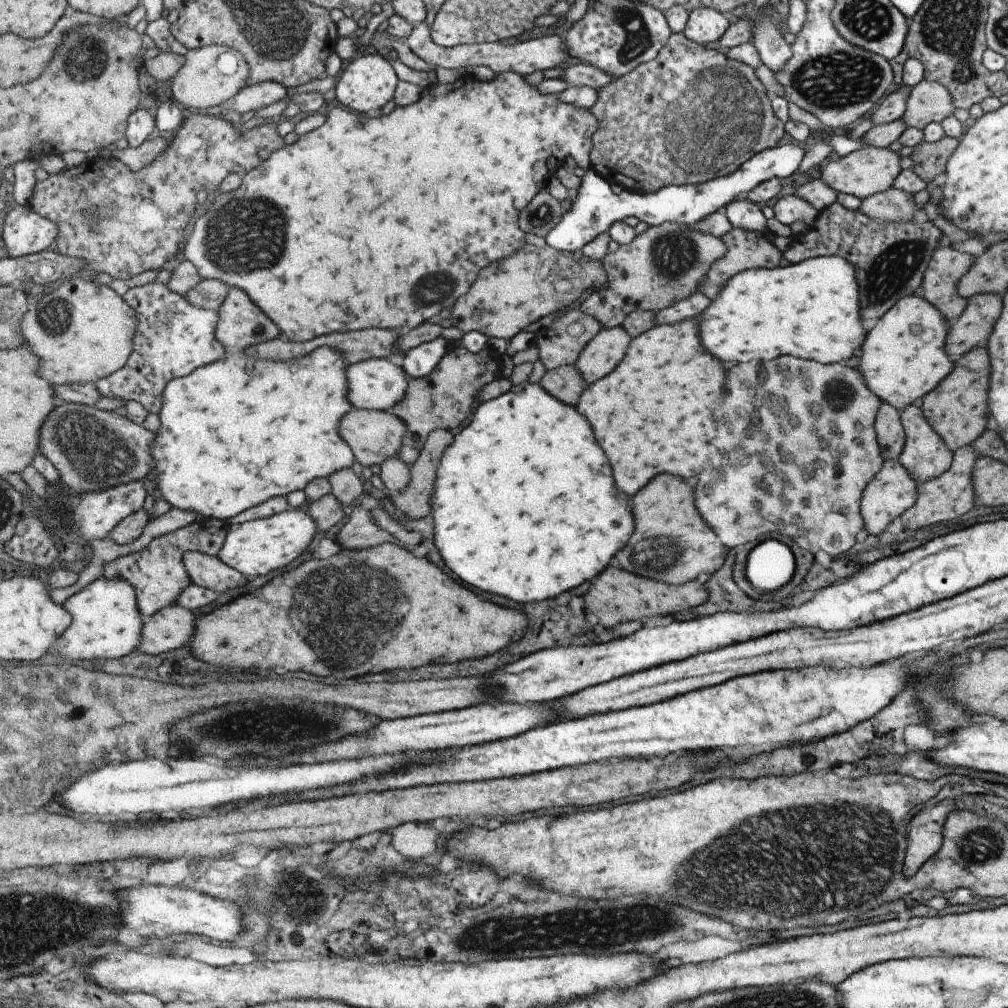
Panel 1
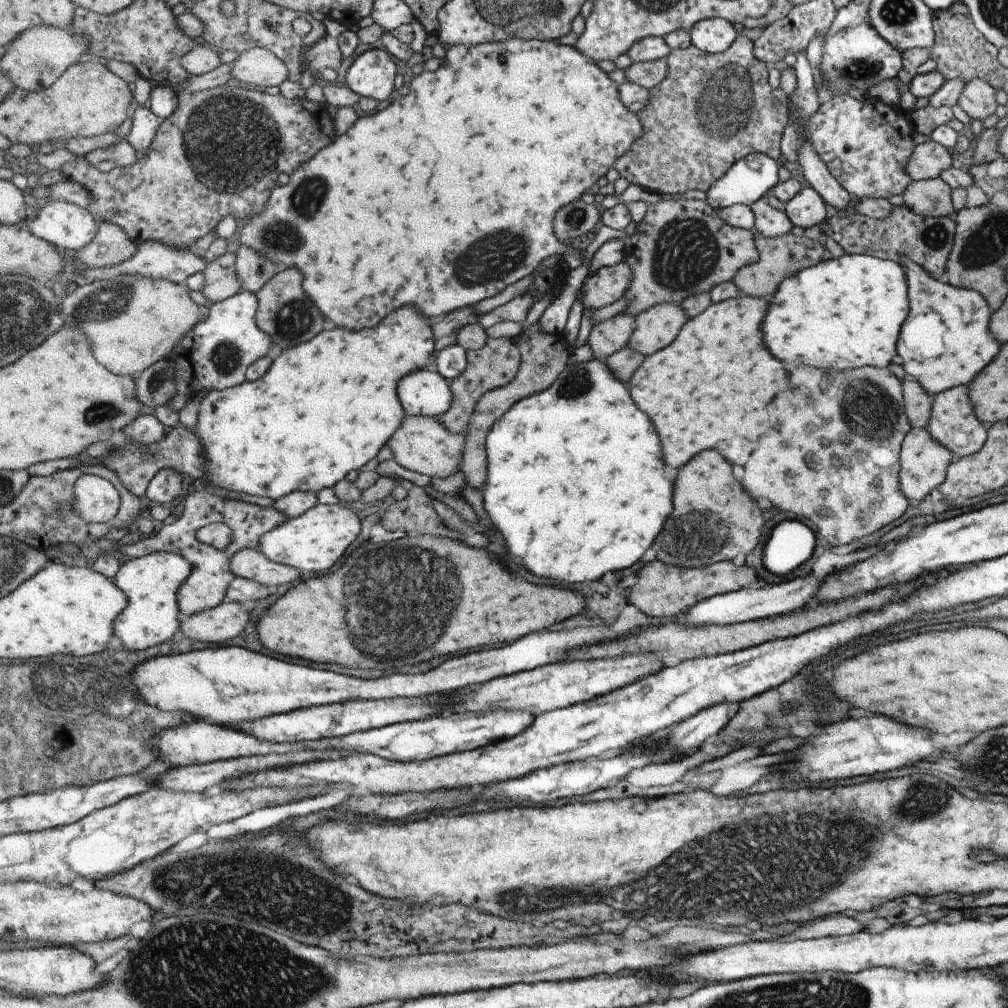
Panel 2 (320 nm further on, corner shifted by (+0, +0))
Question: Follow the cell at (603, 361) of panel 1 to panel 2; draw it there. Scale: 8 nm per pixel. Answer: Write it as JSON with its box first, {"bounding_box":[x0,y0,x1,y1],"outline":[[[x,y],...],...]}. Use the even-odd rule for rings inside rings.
{"bounding_box":[625,303,689,356],"outline":[[[659,303],[636,314],[634,319],[634,333],[625,347],[646,356],[671,344],[689,318],[680,303]]]}

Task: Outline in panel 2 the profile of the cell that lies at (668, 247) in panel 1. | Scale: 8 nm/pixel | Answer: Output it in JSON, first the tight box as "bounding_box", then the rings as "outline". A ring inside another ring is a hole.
{"bounding_box":[621,198,758,316],"outline":[[[673,198],[668,201],[660,201],[654,205],[648,205],[642,221],[636,224],[636,231],[629,238],[624,239],[624,244],[625,248],[623,248],[624,255],[622,260],[630,266],[630,269],[633,271],[633,277],[631,277],[630,288],[627,289],[624,294],[624,296],[629,300],[629,306],[627,306],[625,311],[622,311],[621,313],[627,313],[633,316],[643,312],[645,309],[649,309],[650,306],[659,303],[680,303],[688,296],[702,292],[709,292],[715,285],[731,281],[732,276],[741,267],[756,263],[758,261],[758,252],[755,248],[754,234],[752,231],[729,226],[724,220],[721,220],[717,210],[710,207],[707,204],[707,201],[699,199]]]}

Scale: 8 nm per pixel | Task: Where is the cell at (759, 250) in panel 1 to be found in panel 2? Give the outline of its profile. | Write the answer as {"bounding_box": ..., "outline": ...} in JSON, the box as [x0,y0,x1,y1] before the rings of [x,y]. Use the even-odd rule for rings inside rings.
{"bounding_box":[731,231,828,300],"outline":[[[752,231],[752,233],[754,234],[755,248],[758,252],[758,261],[741,267],[732,276],[731,280],[743,295],[770,300],[784,278],[794,276],[794,274],[807,267],[815,266],[819,261],[828,257],[822,242],[808,239],[803,235],[794,236],[787,233],[771,238],[761,236],[755,231]]]}

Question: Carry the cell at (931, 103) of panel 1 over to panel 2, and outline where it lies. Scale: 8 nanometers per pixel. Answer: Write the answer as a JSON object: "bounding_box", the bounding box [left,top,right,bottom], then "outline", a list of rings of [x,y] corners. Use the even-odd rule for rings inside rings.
{"bounding_box":[957,79,995,120],"outline":[[[971,79],[959,95],[957,105],[970,119],[983,120],[995,112],[995,92],[987,81]]]}

